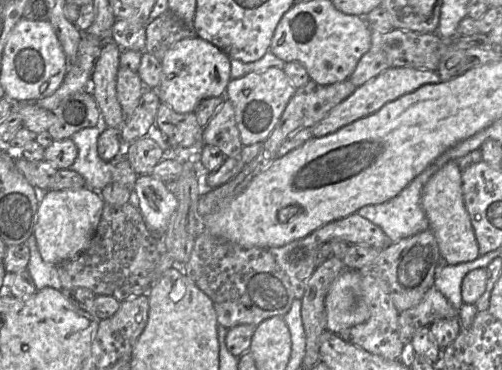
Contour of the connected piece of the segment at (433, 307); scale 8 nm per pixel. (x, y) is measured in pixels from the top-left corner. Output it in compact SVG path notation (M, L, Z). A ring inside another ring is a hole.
M433 286L417 306L400 313L400 339L405 345L410 344L417 330L429 327L434 321L445 318L459 319L459 311Z

